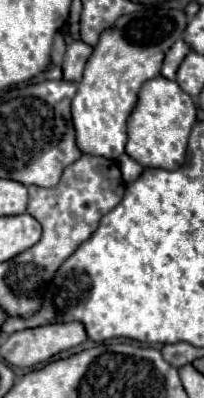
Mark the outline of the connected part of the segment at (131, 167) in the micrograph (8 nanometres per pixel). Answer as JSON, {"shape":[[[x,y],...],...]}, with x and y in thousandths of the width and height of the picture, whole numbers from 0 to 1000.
{"shape":[[[603,387],[603,392],[574,397],[574,407],[583,407],[583,417],[593,417],[593,437],[603,437],[603,452],[613,452],[623,462],[681,447],[681,437],[691,437],[701,422],[691,422],[652,397],[632,397],[623,387]]]}

